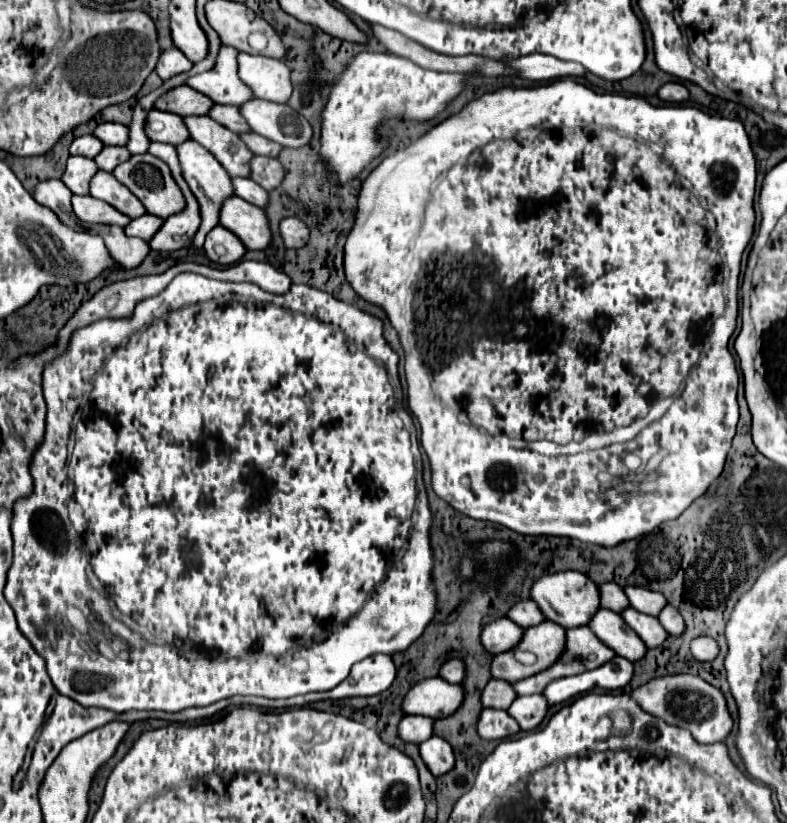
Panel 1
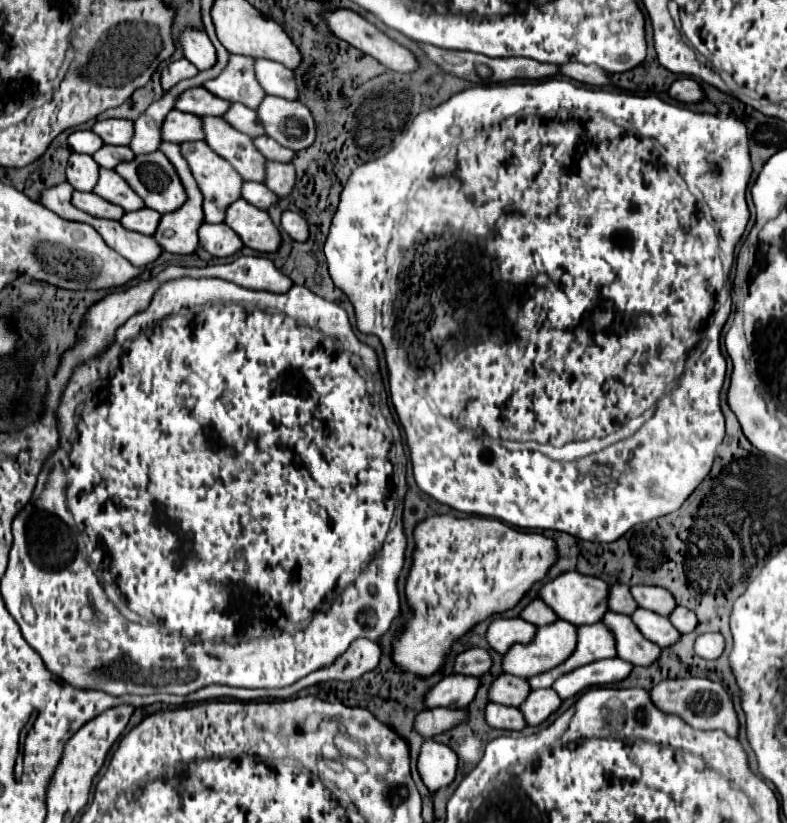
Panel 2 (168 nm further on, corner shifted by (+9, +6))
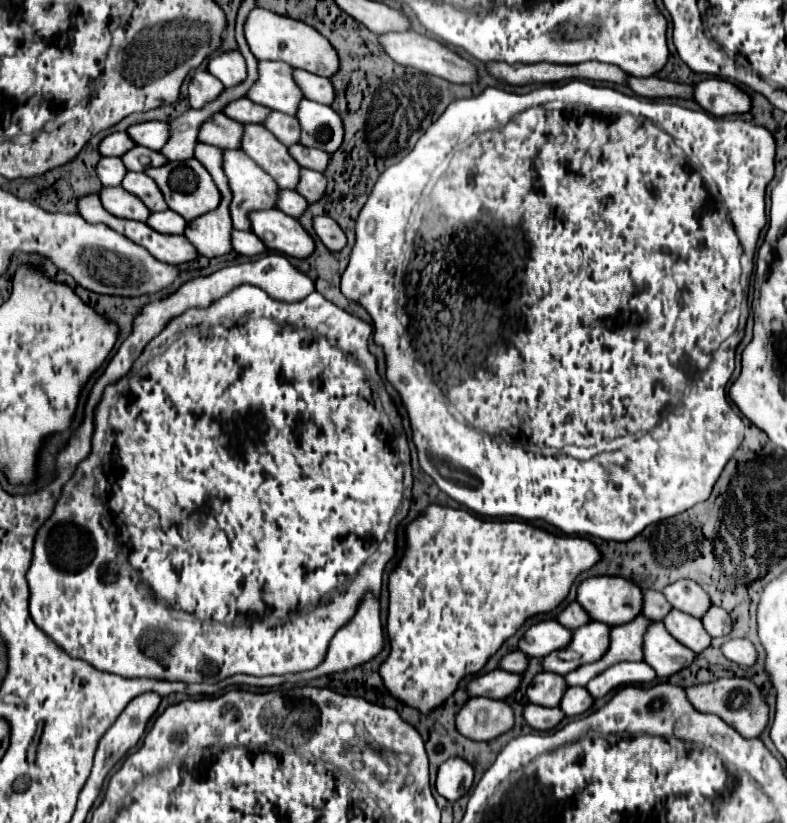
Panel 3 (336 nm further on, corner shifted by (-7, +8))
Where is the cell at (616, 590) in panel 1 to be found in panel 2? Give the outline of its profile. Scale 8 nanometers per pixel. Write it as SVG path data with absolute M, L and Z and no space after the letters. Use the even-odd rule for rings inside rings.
M612 584L608 592L608 610L620 612L620 614L632 614L636 610L636 602L630 594L630 588L624 584Z

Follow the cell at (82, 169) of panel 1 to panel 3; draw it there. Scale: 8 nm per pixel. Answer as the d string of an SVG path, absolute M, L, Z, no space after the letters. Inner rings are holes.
M102 158L96 166L96 172L100 176L102 186L120 186L128 170L120 158Z

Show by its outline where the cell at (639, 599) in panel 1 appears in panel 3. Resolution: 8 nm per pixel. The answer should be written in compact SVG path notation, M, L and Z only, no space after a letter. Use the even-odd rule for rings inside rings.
M678 580L670 584L668 588L664 588L664 596L676 610L692 614L694 618L702 618L712 606L706 590L694 580Z

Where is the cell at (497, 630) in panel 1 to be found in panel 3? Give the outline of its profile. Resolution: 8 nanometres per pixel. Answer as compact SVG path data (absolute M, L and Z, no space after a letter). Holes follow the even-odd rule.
M542 620L534 624L520 640L520 650L528 656L548 656L550 652L562 650L570 644L572 630L564 628L556 620Z

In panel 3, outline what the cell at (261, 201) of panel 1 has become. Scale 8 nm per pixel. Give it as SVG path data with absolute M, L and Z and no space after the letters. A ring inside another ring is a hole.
M282 190L280 200L278 200L278 208L292 218L300 218L306 212L308 202L296 190Z

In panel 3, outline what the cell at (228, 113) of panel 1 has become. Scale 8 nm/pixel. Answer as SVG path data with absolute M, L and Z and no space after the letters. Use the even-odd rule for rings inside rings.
M272 112L268 116L268 120L264 122L264 126L284 144L284 146L292 146L300 142L300 122L296 116L288 116L282 112Z

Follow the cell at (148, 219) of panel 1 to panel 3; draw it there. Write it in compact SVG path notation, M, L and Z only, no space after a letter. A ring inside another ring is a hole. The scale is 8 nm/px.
M172 210L154 212L148 218L148 224L150 224L150 228L154 228L160 234L182 234L186 228L186 220Z

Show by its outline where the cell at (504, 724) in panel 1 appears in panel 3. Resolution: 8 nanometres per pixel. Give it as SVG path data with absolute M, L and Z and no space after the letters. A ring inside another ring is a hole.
M528 704L524 708L524 720L534 730L552 730L564 720L564 712L558 706L544 708L544 706L536 706L536 704Z

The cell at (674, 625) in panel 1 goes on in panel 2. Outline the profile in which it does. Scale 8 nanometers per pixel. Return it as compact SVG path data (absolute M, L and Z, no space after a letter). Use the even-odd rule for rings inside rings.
M676 606L676 610L672 610L668 614L668 620L672 622L672 626L680 632L680 634L688 634L694 630L696 626L696 614L688 608L682 608L682 606Z

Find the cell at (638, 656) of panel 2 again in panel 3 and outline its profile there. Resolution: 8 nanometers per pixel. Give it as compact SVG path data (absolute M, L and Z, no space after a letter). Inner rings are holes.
M652 622L648 626L648 632L644 636L644 660L646 660L646 664L650 664L656 670L658 678L670 678L672 674L690 666L694 662L694 658L696 658L696 654L690 648L686 648L684 644L680 644L674 636L670 636L662 622Z

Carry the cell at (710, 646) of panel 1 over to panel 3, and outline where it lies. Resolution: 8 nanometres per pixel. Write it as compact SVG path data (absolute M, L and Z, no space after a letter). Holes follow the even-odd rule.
M728 640L722 646L722 652L728 660L740 664L740 666L754 666L758 660L756 648L750 640Z

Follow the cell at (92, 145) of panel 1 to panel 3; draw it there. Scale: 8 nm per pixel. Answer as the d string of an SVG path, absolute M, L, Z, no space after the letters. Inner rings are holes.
M114 132L102 140L100 154L102 156L124 156L134 146L136 146L136 142L126 132Z

